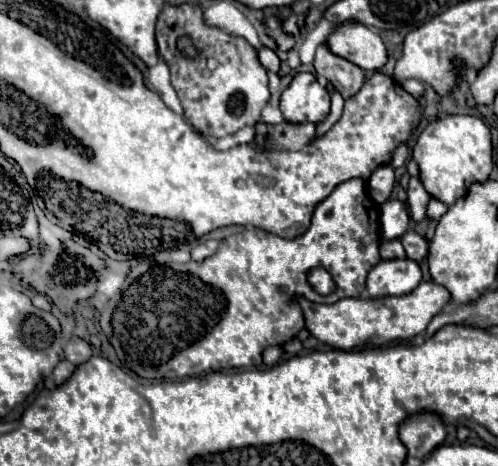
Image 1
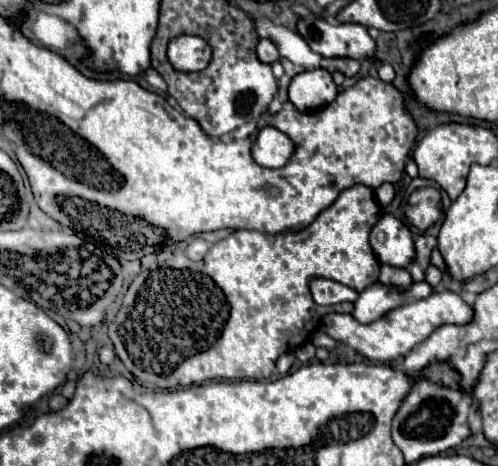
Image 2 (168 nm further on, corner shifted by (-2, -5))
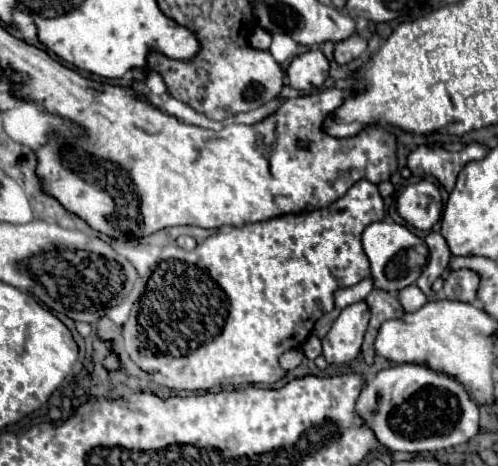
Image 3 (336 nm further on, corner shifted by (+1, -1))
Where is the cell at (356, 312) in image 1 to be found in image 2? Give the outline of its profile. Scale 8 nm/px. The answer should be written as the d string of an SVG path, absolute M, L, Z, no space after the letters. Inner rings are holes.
M435 291L427 299L409 301L369 325L361 325L359 321L353 319L353 315L341 315L341 313L327 315L323 319L323 331L325 333L329 331L327 335L331 335L333 339L341 341L347 347L353 347L367 359L385 363L385 361L393 361L397 357L405 357L415 345L425 341L437 327L447 325L447 323L465 325L465 323L473 321L473 315L475 315L473 307L467 305L461 299L461 295L457 295L455 291Z

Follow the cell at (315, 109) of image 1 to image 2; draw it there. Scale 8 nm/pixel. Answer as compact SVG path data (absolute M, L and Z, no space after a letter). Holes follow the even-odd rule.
M311 69L297 73L289 85L289 101L299 111L319 109L337 97L337 85L325 69Z

